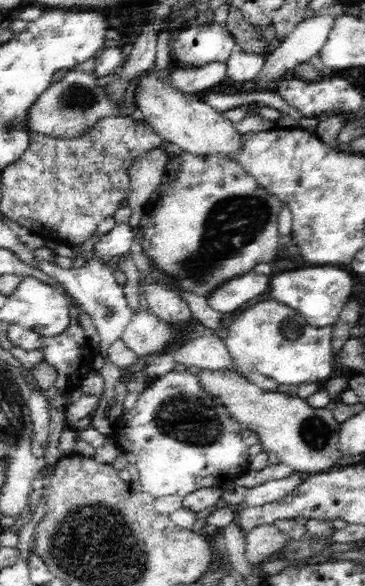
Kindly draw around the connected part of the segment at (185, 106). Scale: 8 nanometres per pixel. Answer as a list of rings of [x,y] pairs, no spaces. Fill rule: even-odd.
[[[169,70],[148,73],[136,89],[137,111],[144,113],[144,121],[163,140],[178,145],[182,151],[203,155],[217,155],[232,160],[241,146],[241,133],[236,124],[224,117],[222,112],[200,100],[196,94],[180,92],[168,80]]]

